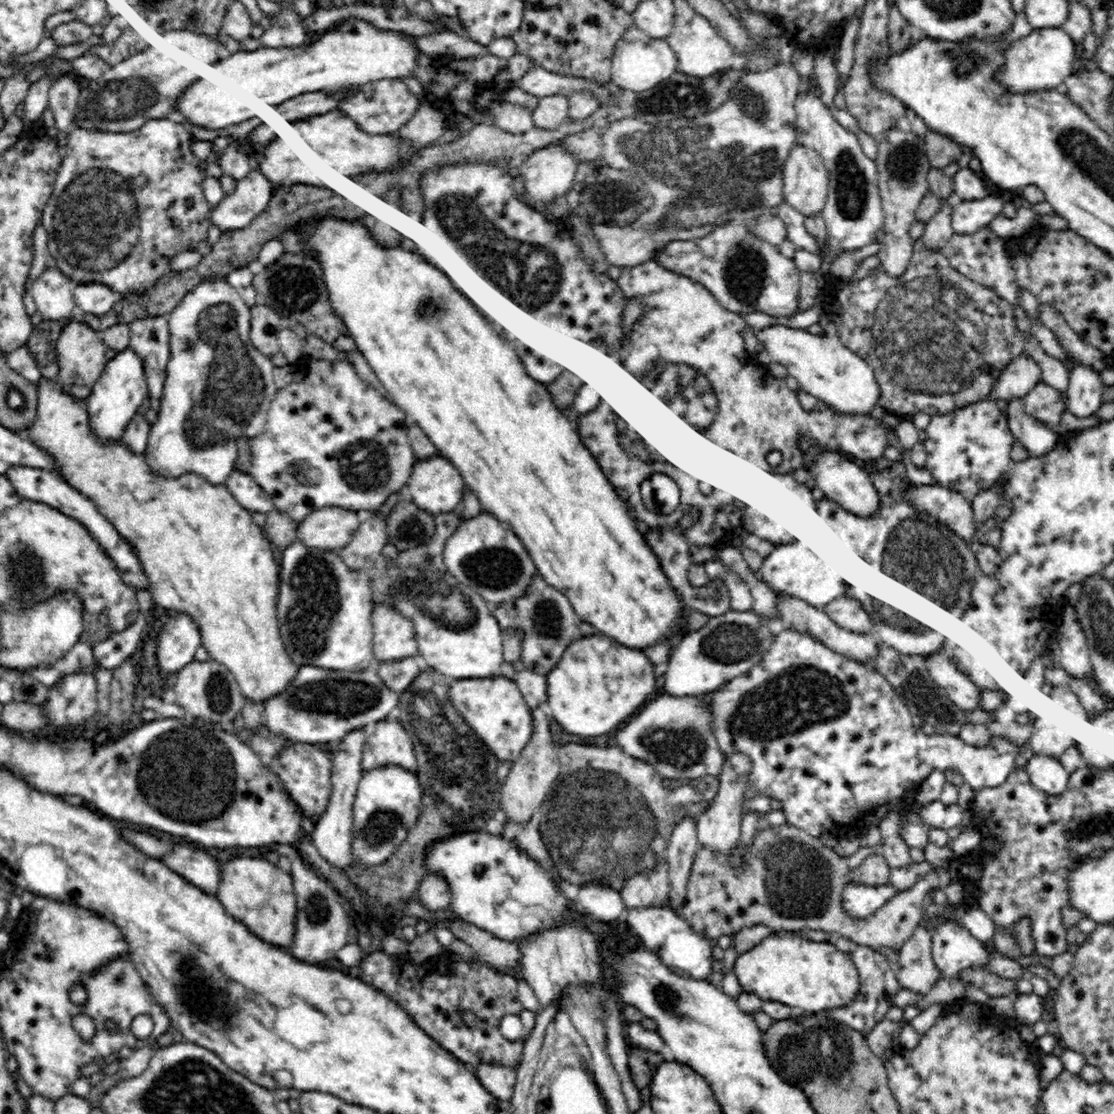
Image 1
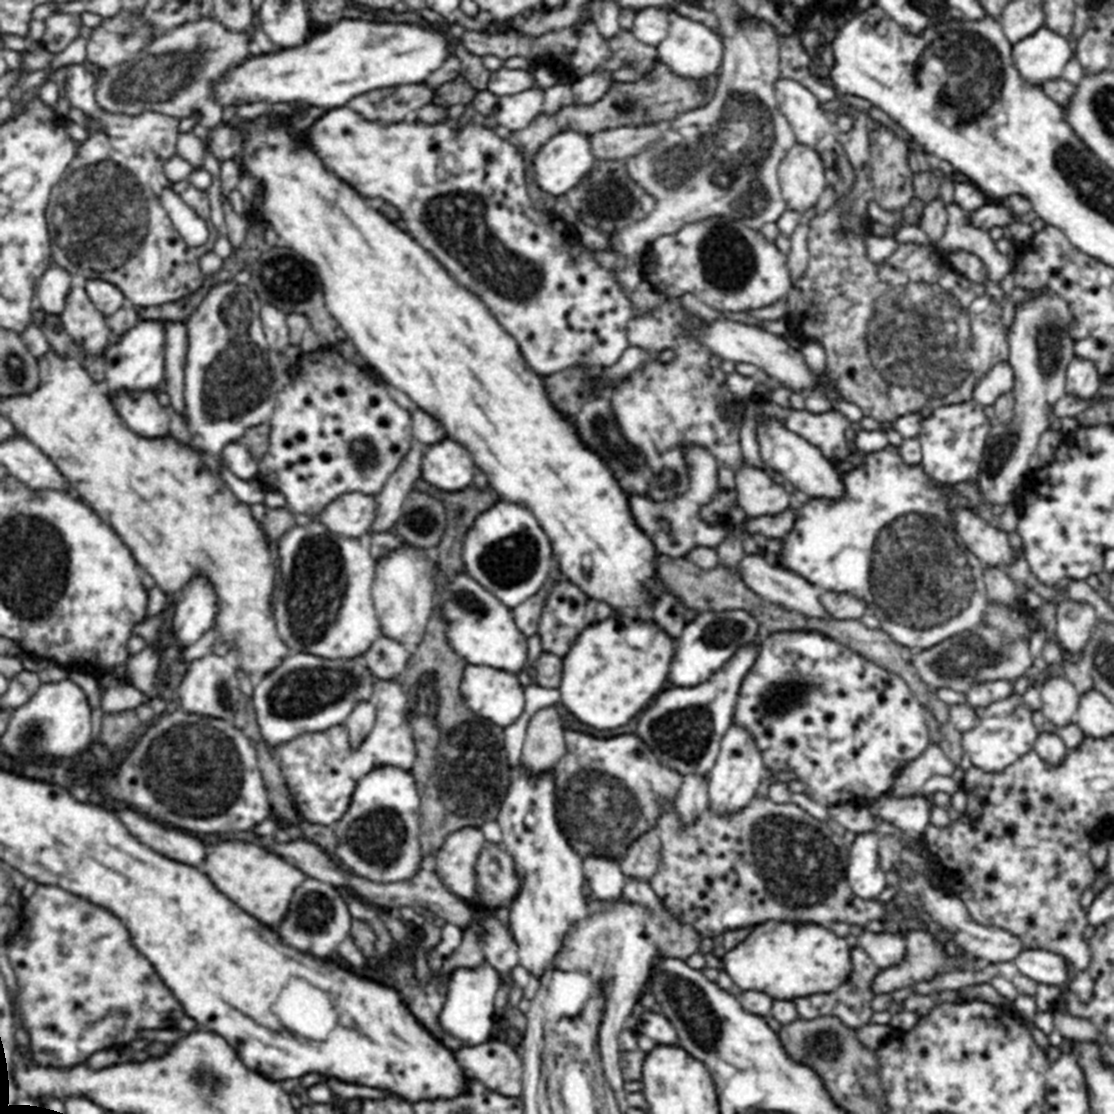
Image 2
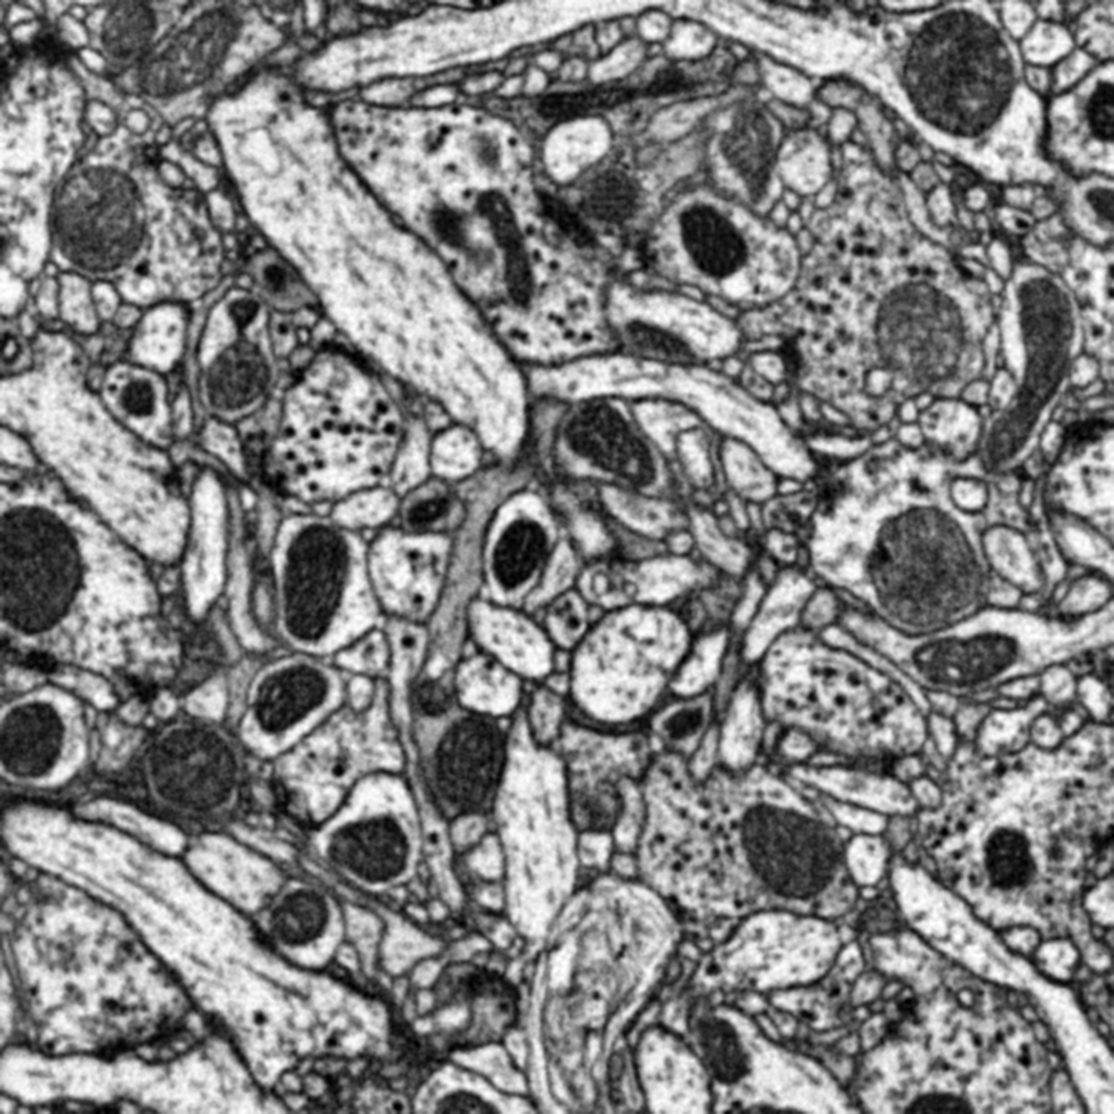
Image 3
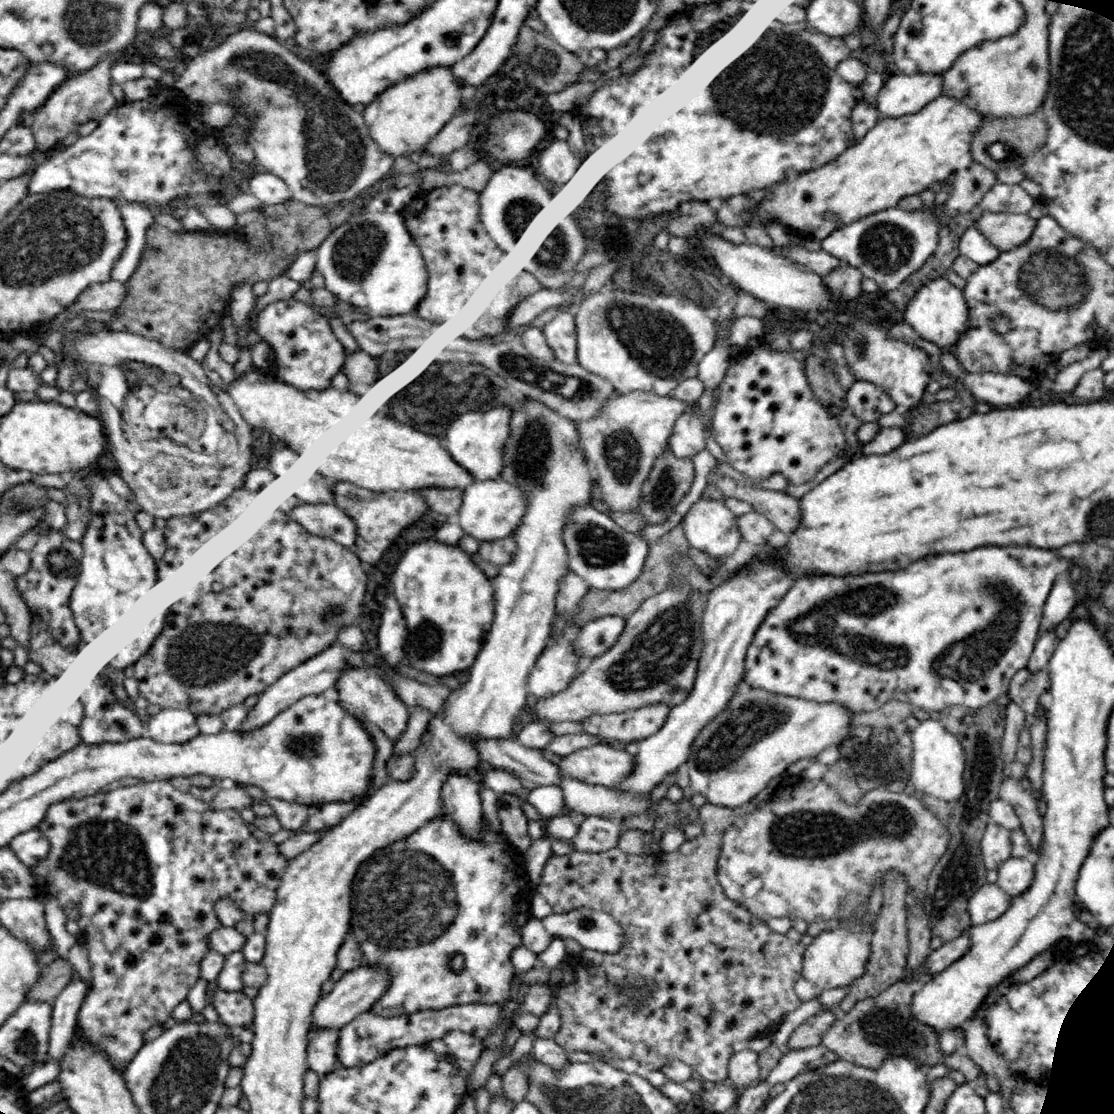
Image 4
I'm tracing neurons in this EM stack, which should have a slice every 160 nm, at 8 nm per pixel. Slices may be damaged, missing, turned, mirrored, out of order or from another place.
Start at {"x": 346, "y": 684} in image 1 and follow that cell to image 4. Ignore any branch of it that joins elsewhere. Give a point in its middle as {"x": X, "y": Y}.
{"x": 520, "y": 217}

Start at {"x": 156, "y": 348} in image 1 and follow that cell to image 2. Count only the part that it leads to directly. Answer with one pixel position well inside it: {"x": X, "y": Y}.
{"x": 176, "y": 334}

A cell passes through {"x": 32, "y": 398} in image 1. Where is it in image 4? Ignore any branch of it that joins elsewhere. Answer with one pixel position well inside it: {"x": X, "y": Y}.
{"x": 1006, "y": 142}

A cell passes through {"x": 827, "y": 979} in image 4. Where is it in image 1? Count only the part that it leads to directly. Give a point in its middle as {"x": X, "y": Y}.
{"x": 806, "y": 181}

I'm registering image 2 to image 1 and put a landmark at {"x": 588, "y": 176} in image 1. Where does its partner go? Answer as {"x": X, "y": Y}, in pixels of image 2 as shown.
{"x": 583, "y": 183}

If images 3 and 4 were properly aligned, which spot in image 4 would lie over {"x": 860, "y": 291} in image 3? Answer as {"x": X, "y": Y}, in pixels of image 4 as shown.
{"x": 684, "y": 951}

